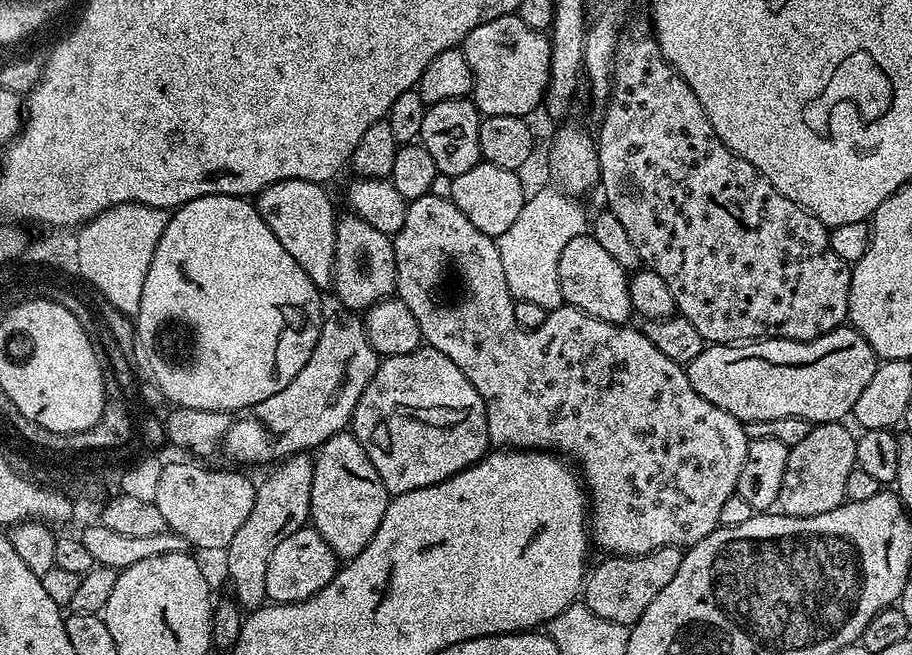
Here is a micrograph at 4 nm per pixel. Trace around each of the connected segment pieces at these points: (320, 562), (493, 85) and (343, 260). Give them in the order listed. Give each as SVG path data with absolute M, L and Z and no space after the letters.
M311 526L299 528L294 534L290 534L290 538L284 539L277 546L274 554L270 554L270 563L266 565L266 597L274 604L302 602L306 598L318 594L318 590L322 590L322 586L326 586L336 577L337 571L338 557L336 551L326 542L326 538L322 538L322 534L318 534L316 529Z
M515 14L474 26L464 39L462 51L472 71L470 99L481 117L498 114L531 117L531 112L541 107L544 91L548 89L551 49L551 39L545 33L530 30Z
M355 214L341 215L336 222L334 238L334 274L331 291L340 299L339 307L357 314L363 313L379 300L389 299L396 291L396 263L392 236L374 230L370 222Z

